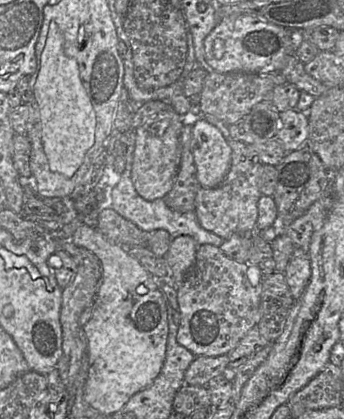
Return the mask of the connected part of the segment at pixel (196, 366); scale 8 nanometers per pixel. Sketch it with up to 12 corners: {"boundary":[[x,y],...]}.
{"boundary":[[227,355],[198,356],[184,384],[207,386],[222,376]]}

